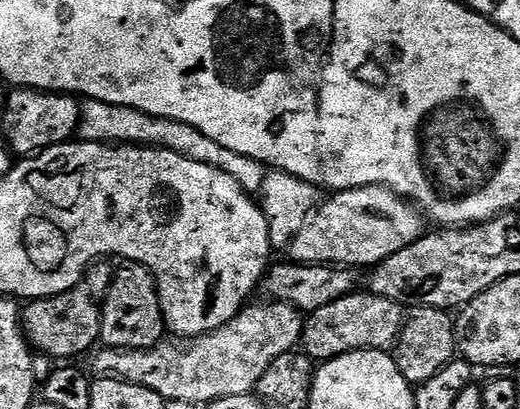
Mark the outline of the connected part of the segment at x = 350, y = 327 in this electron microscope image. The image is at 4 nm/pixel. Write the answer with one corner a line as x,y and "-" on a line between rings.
355,290
348,296
336,298
328,306
309,313
305,317
302,326
302,338
300,341
301,351
305,352
315,362
325,362
343,356
349,352
365,352
367,350
390,350
397,345
398,336
402,332
404,319
403,305
392,302
388,298
373,296
365,290

